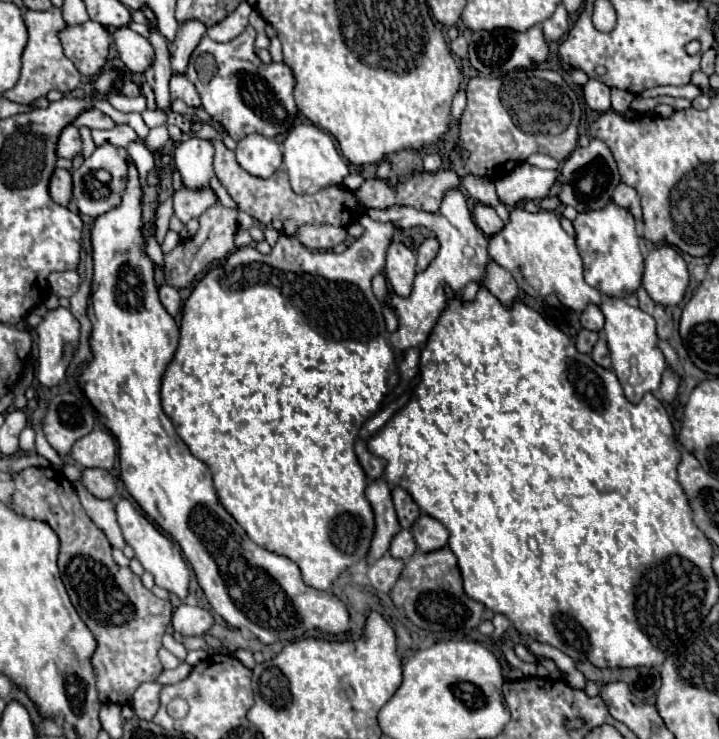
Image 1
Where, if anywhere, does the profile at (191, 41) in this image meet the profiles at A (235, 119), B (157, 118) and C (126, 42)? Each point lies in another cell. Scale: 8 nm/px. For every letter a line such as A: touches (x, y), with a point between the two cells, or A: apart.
A: touches (192, 52)
B: apart
C: apart

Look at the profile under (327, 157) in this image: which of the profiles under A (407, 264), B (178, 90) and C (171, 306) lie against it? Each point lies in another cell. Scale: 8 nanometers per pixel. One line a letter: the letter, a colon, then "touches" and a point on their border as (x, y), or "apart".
A: apart
B: apart
C: apart

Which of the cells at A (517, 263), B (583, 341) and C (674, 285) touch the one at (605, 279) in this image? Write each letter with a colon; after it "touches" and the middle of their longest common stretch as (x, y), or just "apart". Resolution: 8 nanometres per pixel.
A: touches (583, 270)
B: apart
C: touches (643, 269)

